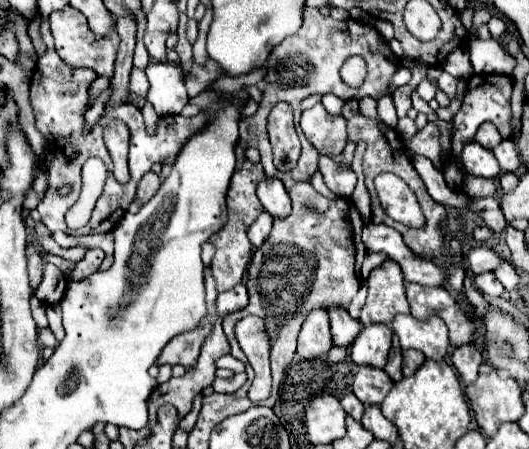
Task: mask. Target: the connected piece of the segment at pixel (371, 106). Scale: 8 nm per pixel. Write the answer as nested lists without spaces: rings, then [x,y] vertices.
[[[365,96],[359,101],[359,110],[367,117],[371,117],[373,119],[379,118],[377,113],[377,101],[370,96]]]

